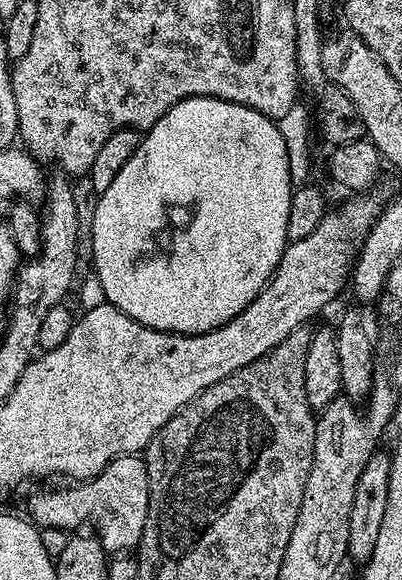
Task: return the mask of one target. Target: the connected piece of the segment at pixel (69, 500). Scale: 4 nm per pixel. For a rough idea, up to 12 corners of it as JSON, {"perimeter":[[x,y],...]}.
{"perimeter":[[140,454],[120,455],[73,487],[37,491],[28,518],[76,532],[106,553],[136,552],[149,482]]}

